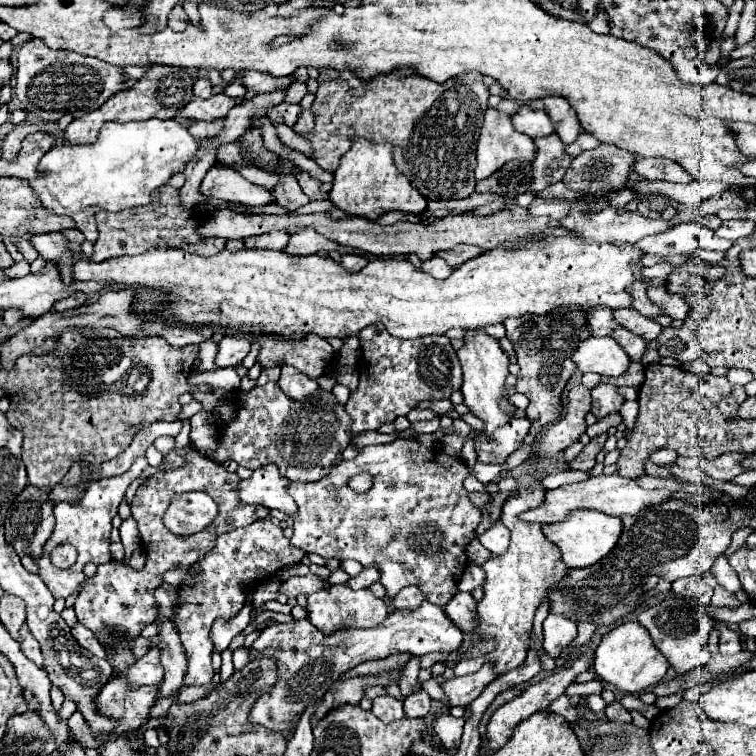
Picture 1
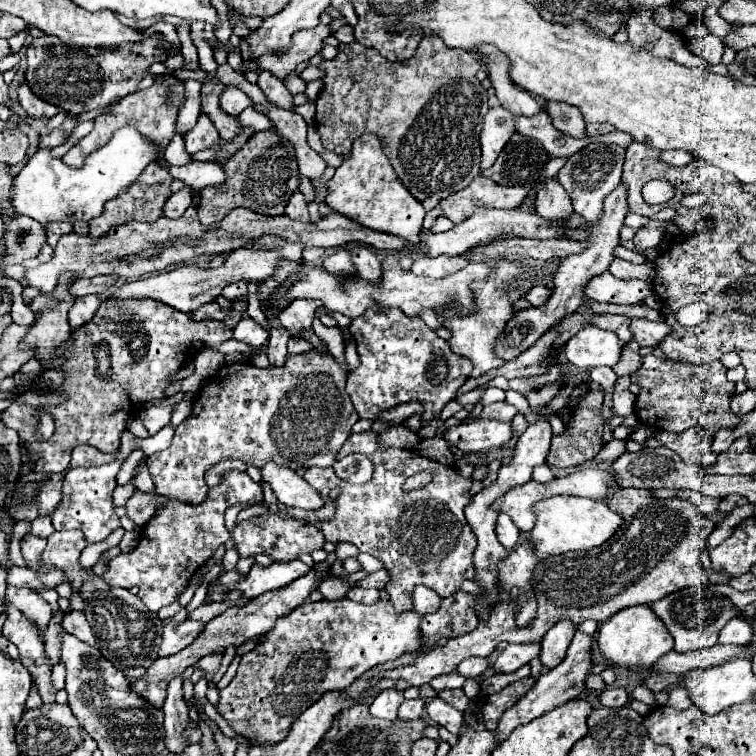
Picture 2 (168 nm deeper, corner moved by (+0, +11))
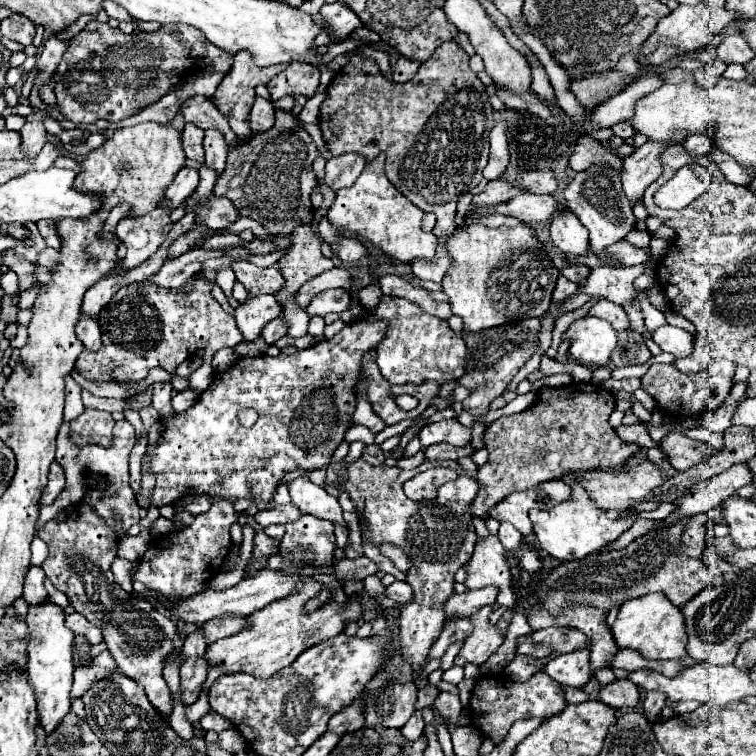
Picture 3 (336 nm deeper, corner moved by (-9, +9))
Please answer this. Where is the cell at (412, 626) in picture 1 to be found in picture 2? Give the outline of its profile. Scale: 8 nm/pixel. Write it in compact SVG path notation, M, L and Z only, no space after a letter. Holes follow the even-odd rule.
M341 598L335 602L305 602L289 616L277 620L277 624L265 636L265 642L259 644L259 648L253 648L251 652L241 656L237 676L227 688L219 690L217 712L239 736L255 742L277 744L289 734L289 724L293 724L293 720L297 720L297 716L301 716L301 712L305 712L305 708L309 708L313 700L319 700L325 692L345 690L353 680L357 680L373 666L395 660L403 652L413 652L421 644L425 644L419 632L419 622L421 614L397 614L393 604L383 600L371 606L353 602L349 598Z

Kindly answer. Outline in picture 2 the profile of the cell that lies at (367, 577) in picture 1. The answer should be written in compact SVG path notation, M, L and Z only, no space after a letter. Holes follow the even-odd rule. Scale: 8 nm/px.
M379 570L379 572L373 572L369 578L361 580L359 586L361 588L377 588L377 590L383 590L387 582L389 582L389 572L387 570Z

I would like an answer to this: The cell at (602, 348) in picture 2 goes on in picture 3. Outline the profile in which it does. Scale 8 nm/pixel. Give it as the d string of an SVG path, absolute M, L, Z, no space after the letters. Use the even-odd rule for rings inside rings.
M592 316L572 322L566 334L572 338L568 352L582 366L608 366L612 352L618 346L616 330L612 324Z

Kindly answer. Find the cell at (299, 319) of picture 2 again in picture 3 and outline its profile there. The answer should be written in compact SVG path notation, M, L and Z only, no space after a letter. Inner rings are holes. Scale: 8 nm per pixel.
M342 288L338 290L324 290L312 298L312 302L306 306L308 316L326 316L328 313L338 313L350 308L350 294Z

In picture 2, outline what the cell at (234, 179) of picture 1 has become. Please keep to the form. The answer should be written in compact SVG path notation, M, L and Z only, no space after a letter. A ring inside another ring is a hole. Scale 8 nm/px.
M189 162L185 166L171 166L169 172L175 180L181 180L189 188L221 186L225 182L223 168L213 162Z

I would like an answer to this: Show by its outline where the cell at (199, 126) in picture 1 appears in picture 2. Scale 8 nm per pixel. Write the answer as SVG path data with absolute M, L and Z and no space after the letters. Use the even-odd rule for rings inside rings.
M201 114L195 128L185 134L185 146L187 146L189 154L195 154L199 150L207 150L217 142L219 142L219 132L207 114Z

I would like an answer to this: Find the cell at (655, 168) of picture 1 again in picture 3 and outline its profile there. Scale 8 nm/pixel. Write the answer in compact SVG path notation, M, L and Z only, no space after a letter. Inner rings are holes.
M694 134L694 138L688 138L684 144L684 150L692 156L706 156L710 152L710 138L702 138L702 134Z

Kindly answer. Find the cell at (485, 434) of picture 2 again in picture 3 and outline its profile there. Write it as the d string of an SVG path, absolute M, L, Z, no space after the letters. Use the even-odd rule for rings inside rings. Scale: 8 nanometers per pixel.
M440 442L440 444L426 448L426 458L428 460L458 460L458 458L464 458L464 456L472 456L474 450L476 448L470 442L466 446L458 446L458 448L450 446L446 442Z

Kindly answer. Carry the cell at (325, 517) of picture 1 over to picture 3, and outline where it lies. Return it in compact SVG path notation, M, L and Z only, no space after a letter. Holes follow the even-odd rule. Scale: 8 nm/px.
M364 458L354 462L332 462L327 468L326 485L334 485L348 492L354 512L362 526L362 538L370 540L376 548L382 544L398 546L406 558L412 562L406 572L406 582L412 586L414 598L412 602L402 606L400 612L400 634L402 634L402 654L410 654L410 658L422 658L426 650L430 650L430 642L442 630L442 622L446 620L442 612L442 604L454 594L454 574L458 568L468 564L476 544L476 530L472 524L470 506L478 494L478 482L468 478L464 472L454 482L446 482L440 486L440 492L434 500L410 500L402 492L402 484L424 472L428 468L448 466L444 460L424 460L420 466L412 470L404 470L398 466L370 466ZM338 474L348 474L346 482L338 480Z

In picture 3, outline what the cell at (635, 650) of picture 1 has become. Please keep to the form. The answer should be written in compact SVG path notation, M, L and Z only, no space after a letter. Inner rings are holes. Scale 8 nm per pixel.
M646 594L646 598L634 598L630 602L624 602L610 630L618 648L636 650L644 658L650 658L650 660L686 658L686 650L684 650L686 628L684 628L682 610L676 608L672 602L666 602L662 594Z

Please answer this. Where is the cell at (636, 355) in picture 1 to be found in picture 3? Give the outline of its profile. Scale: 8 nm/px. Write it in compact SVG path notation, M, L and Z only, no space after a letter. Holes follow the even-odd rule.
M600 300L598 304L594 304L594 306L590 308L590 312L588 312L588 314L590 314L590 316L604 318L604 320L612 322L614 330L618 330L618 332L622 332L622 330L628 330L628 328L630 328L630 320L628 320L628 316L626 316L624 308L622 308L622 306L618 306L618 304L612 304L612 302L608 302L608 300Z

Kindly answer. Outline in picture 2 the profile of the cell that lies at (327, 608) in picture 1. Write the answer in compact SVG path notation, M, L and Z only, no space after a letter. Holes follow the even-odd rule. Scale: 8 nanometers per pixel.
M329 576L327 580L321 582L319 590L321 590L321 594L325 596L325 600L341 600L341 598L345 598L349 586L347 586L347 582L345 582L343 578Z

